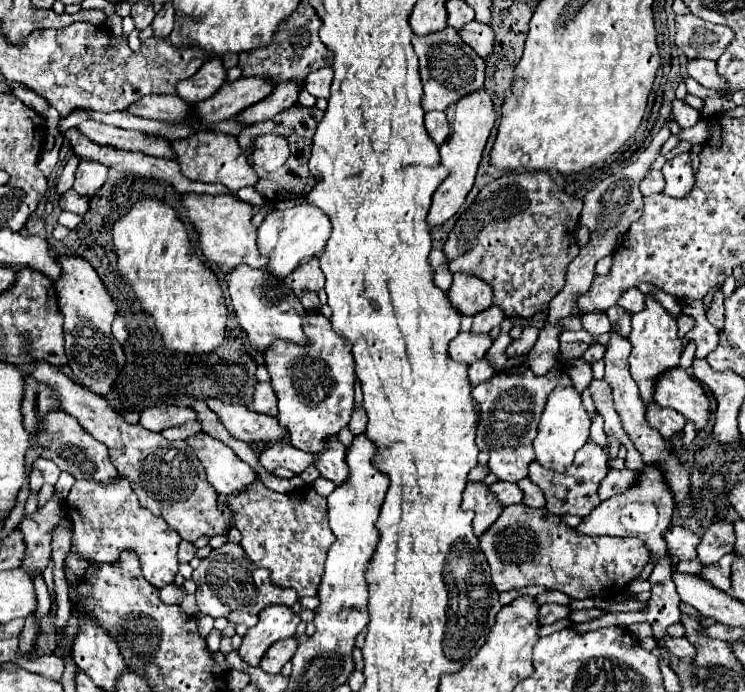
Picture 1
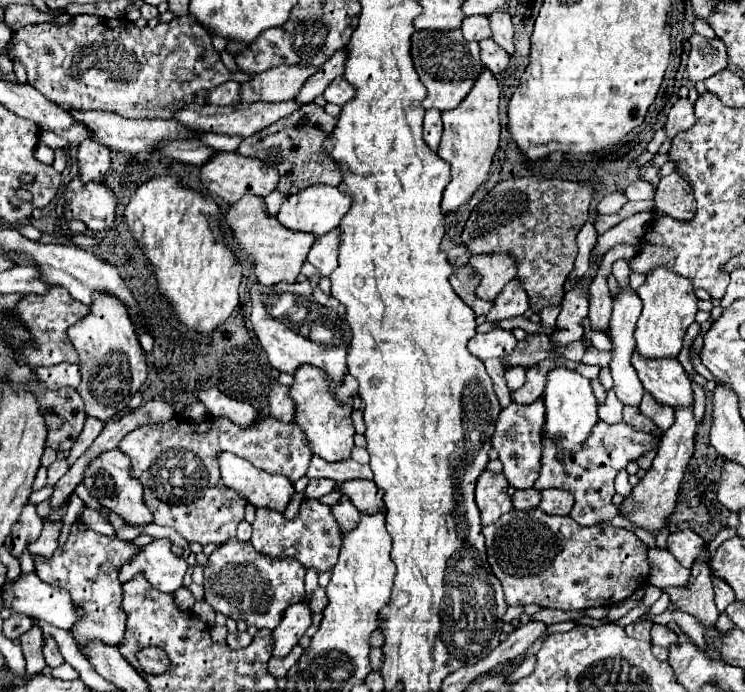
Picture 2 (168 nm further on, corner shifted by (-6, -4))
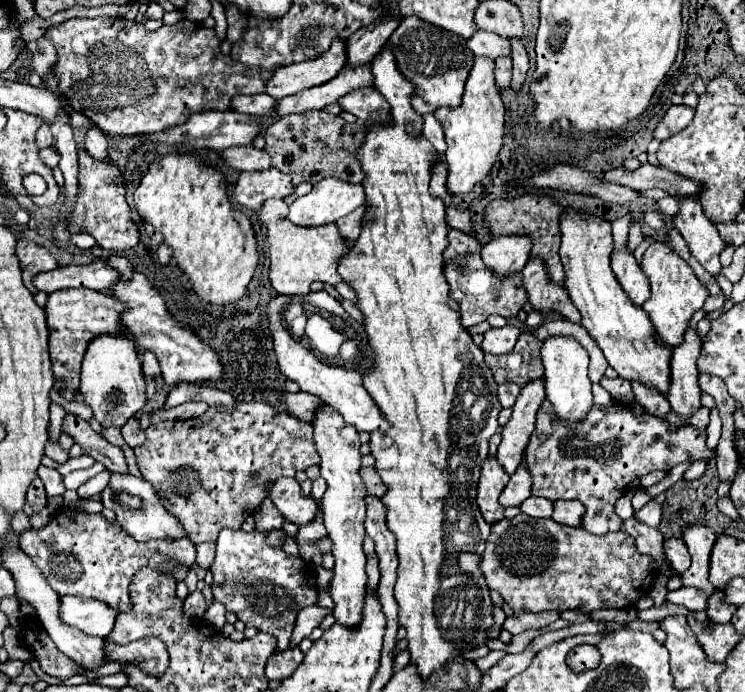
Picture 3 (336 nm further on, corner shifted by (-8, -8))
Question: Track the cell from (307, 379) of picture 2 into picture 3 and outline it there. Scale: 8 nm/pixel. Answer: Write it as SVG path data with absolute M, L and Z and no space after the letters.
M320 404L314 416L314 442L318 448L318 454L322 458L322 478L328 482L326 494L322 498L324 506L324 526L328 530L328 536L334 542L332 554L336 558L334 578L330 582L330 596L336 604L334 618L336 622L344 626L356 626L362 616L362 604L366 594L366 554L362 550L364 536L366 536L366 488L362 484L362 478L358 474L360 470L360 440L356 428L344 424L342 416L328 404Z

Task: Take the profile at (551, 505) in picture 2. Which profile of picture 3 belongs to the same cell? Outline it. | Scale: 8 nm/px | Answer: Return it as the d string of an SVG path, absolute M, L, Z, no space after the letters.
M558 500L554 502L552 520L566 526L580 526L582 514L584 514L584 504L580 504L578 500Z

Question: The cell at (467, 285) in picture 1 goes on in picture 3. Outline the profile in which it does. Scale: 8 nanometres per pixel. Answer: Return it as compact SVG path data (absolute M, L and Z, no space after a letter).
M504 236L500 240L488 242L482 248L482 262L500 280L504 280L506 274L514 274L524 268L530 248L532 240L528 240L526 236Z

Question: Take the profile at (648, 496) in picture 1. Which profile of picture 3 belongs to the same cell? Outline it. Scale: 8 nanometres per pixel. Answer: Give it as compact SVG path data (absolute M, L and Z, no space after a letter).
M690 328L684 334L684 342L680 348L672 350L672 388L668 392L668 402L672 412L682 420L688 420L700 404L700 386L698 386L698 370L696 360L700 356L702 340L696 334L696 328Z

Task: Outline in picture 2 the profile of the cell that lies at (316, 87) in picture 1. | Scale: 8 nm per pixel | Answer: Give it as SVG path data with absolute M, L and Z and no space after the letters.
M340 76L340 78L336 78L336 80L326 88L324 96L326 96L328 102L342 106L342 104L346 104L348 100L354 98L354 86L350 86L350 84Z

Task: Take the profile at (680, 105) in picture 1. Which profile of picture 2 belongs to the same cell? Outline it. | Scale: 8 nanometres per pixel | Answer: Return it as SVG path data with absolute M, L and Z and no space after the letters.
M678 100L672 110L668 112L668 120L664 124L666 136L674 138L678 132L688 130L690 126L694 126L696 118L694 118L694 106L688 100Z

